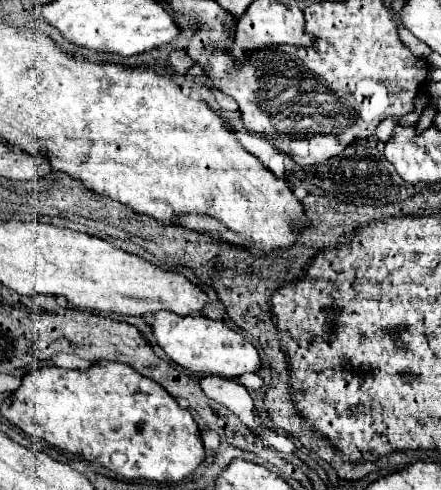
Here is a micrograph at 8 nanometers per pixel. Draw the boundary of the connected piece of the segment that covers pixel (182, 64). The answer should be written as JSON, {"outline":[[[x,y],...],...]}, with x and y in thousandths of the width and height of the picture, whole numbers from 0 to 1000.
{"outline":[[[388,104],[383,112],[383,133],[401,145],[401,149],[420,149],[433,133],[438,133],[438,120],[429,112],[420,112],[415,104]]]}

